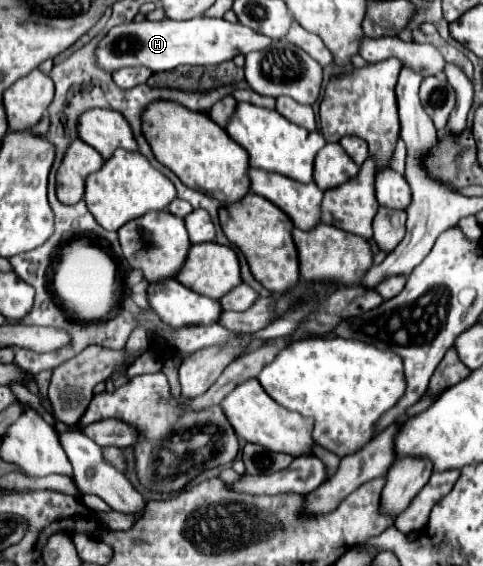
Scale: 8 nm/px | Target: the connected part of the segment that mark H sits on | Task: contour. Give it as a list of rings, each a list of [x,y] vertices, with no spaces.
[[[198,16],[192,20],[176,22],[176,20],[162,20],[162,22],[130,22],[122,26],[114,26],[98,44],[96,56],[98,66],[114,72],[124,66],[146,66],[152,72],[172,70],[182,64],[190,66],[216,66],[226,60],[232,60],[238,54],[248,54],[254,50],[262,50],[272,40],[242,26],[230,24],[224,18],[208,18]]]

